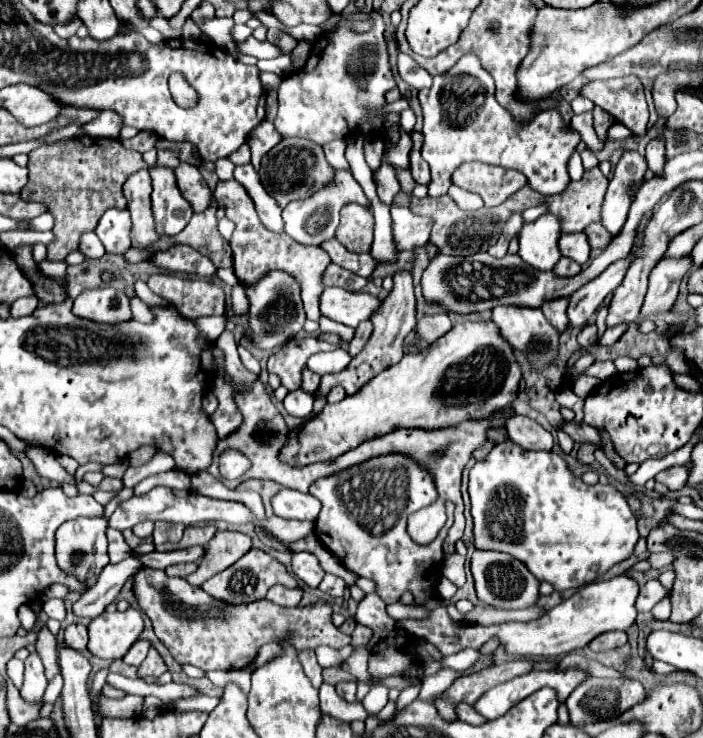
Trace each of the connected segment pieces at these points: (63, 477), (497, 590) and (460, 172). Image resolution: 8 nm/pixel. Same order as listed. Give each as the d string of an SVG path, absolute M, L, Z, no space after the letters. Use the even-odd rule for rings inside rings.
M28 446L26 448L26 456L32 460L36 472L48 480L56 480L56 482L70 482L74 484L74 476L66 474L66 470L58 464L56 456L52 452L48 452L46 448L38 448L38 446Z
M474 550L472 554L472 576L476 584L478 600L504 610L516 610L516 608L530 608L540 598L540 582L536 576L524 568L524 562L516 562L516 558L508 554L498 554L496 550Z
M472 162L460 166L452 174L452 184L478 194L484 200L484 206L492 208L502 204L516 190L520 190L527 184L527 178L516 170Z

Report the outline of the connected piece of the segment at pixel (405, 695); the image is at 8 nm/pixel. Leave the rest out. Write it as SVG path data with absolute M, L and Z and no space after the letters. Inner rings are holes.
M410 686L410 688L402 690L402 692L400 692L400 696L398 696L398 700L396 700L396 711L390 719L393 719L396 714L406 706L406 704L414 702L414 700L416 700L416 696L418 696L418 692L420 692L420 686Z

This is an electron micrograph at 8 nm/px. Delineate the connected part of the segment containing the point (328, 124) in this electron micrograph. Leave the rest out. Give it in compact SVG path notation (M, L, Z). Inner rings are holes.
M354 12L340 20L338 28L328 32L320 42L326 42L322 52L314 54L308 64L286 76L278 88L278 116L274 120L282 138L298 136L316 144L326 144L334 138L344 138L366 120L366 108L376 110L386 104L384 94L396 86L390 66L386 40L382 36L384 22L380 12ZM346 20L374 20L374 28L366 34L354 34L346 28Z

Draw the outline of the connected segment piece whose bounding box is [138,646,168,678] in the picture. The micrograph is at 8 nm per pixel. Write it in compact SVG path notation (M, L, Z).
M152 646L150 652L148 652L148 656L146 656L146 660L140 664L138 674L140 674L140 678L146 678L146 676L162 676L166 670L168 670L168 668L166 668L162 656L160 656L158 650Z

